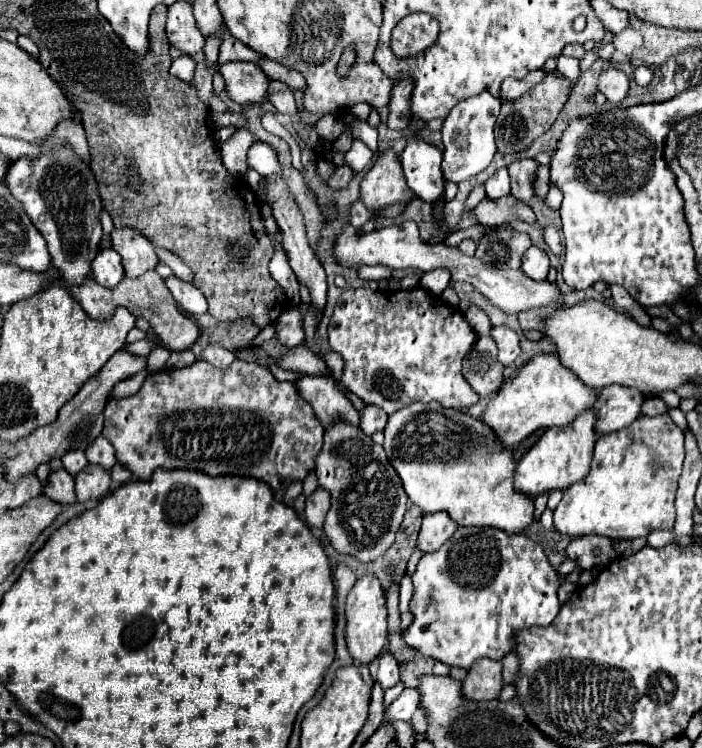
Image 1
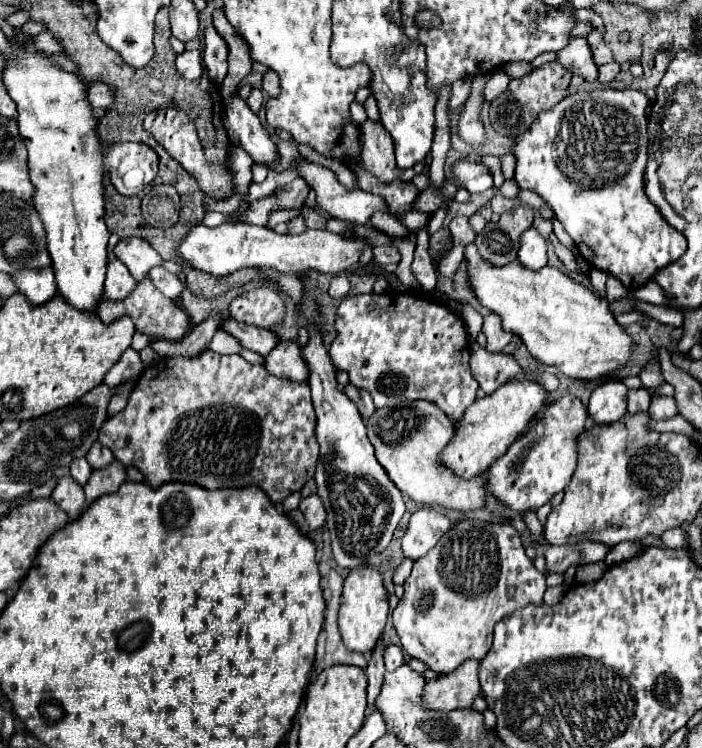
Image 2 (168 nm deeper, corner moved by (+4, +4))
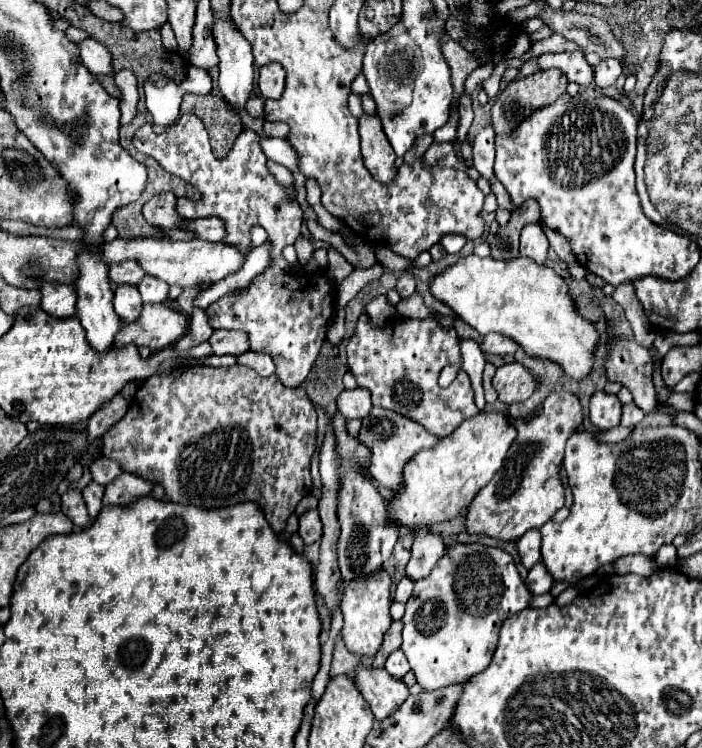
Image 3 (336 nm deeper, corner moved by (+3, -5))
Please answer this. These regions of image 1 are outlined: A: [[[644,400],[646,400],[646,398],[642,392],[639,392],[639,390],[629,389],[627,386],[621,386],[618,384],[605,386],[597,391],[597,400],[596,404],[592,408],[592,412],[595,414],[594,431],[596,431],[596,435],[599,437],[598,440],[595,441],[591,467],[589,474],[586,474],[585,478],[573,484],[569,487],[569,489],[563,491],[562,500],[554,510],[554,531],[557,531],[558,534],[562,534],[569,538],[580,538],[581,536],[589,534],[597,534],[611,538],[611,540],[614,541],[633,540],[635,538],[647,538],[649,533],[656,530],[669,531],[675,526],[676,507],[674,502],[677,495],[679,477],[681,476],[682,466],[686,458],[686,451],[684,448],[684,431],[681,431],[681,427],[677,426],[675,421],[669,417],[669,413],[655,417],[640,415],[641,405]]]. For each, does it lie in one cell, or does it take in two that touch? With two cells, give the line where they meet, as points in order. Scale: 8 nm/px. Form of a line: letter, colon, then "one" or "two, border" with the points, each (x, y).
A: two, border (640, 416), (621, 429), (599, 436)

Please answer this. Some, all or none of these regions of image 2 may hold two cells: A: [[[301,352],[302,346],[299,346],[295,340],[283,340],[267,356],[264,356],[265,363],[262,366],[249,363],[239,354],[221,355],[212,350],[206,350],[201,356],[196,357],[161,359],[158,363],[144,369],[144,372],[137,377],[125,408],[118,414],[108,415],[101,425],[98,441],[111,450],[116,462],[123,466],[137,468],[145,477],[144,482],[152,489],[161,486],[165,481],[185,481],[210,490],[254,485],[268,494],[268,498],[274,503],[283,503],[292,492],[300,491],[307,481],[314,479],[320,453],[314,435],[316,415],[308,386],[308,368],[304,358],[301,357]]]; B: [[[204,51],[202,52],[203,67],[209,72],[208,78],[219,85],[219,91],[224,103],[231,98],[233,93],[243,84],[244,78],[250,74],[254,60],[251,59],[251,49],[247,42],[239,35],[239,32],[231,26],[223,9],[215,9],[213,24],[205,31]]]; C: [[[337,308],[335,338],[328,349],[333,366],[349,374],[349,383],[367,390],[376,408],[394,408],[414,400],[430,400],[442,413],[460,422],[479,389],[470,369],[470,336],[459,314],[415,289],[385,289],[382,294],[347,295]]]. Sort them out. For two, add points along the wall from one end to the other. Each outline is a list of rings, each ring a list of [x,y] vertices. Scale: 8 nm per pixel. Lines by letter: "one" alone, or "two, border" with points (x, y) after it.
A: two, border (264, 364), (271, 373), (278, 377), (307, 383)
B: two, border (212, 25), (227, 46), (227, 70), (220, 85)
C: one

